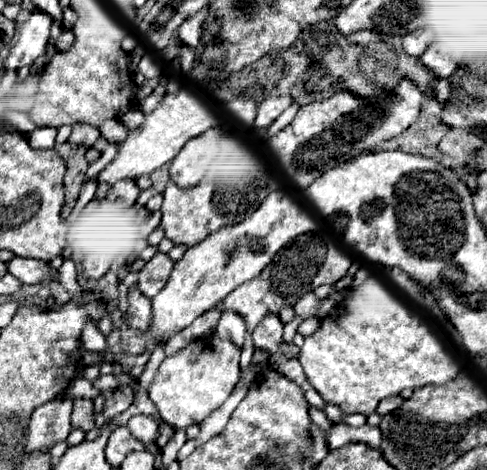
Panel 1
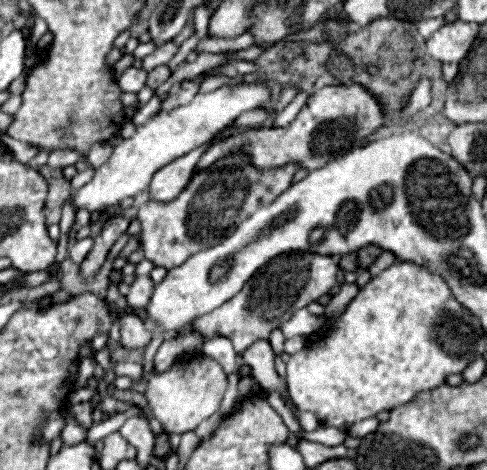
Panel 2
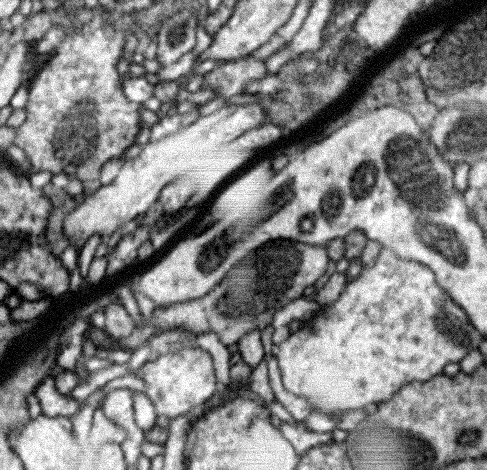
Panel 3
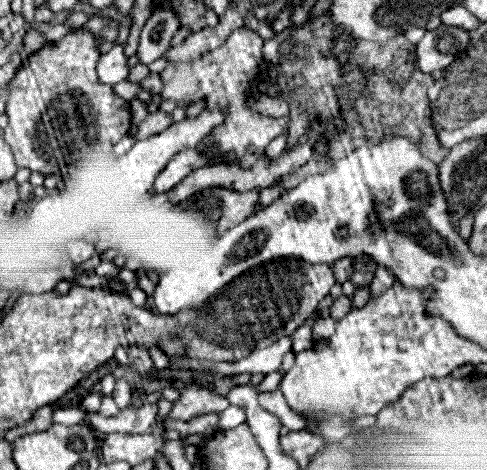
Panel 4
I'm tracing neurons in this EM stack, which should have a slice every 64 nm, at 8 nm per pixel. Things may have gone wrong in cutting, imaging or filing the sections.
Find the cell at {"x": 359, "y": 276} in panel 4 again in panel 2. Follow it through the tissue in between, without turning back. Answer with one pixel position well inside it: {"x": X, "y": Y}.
{"x": 367, "y": 254}

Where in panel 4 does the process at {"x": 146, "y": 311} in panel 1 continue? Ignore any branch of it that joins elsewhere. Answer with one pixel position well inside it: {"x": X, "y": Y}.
{"x": 143, "y": 364}

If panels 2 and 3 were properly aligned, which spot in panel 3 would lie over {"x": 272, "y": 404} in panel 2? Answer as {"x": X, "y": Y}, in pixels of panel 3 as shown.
{"x": 261, "y": 390}

